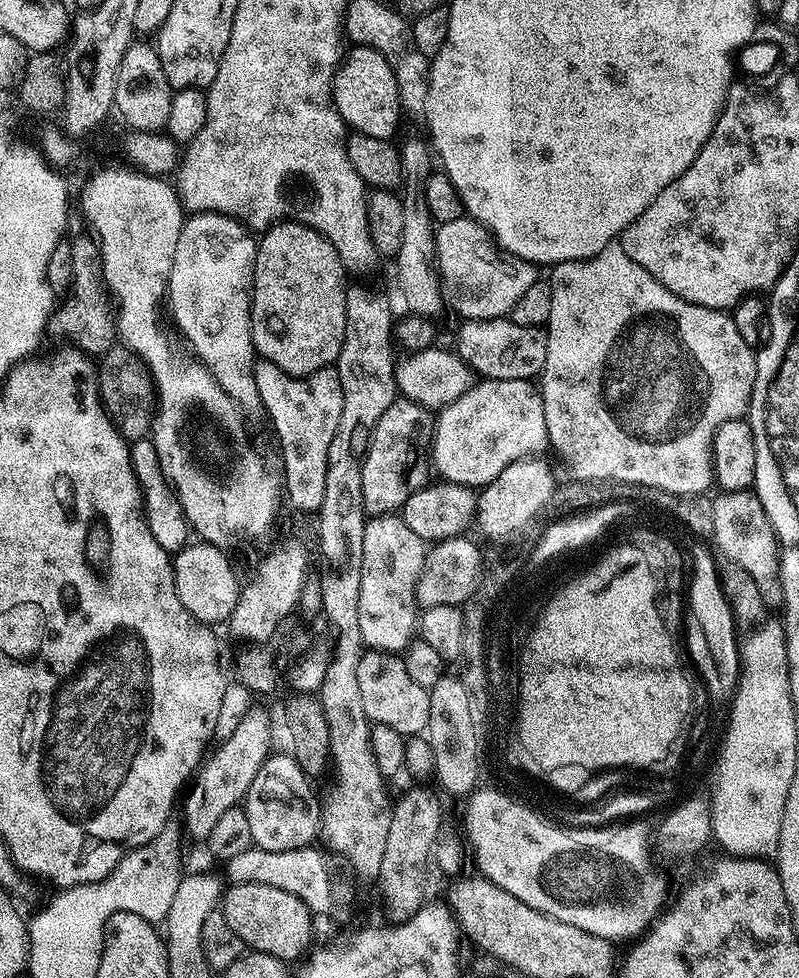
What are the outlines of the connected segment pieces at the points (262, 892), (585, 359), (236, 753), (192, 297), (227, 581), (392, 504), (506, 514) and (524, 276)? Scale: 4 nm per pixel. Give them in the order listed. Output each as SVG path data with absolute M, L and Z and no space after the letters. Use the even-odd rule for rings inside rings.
M233 883L222 897L222 911L226 922L230 922L230 928L242 938L244 944L251 951L270 954L285 962L293 962L292 960L296 959L299 961L309 951L308 943L312 940L314 914L308 909L302 898L298 898L286 890L280 890L278 886Z
M609 246L589 260L571 260L555 265L551 269L550 318L546 325L546 366L538 377L538 391L544 403L546 430L551 451L556 451L569 468L571 479L596 480L604 478L622 479L640 483L642 486L661 487L670 494L698 495L707 493L714 484L712 475L712 439L722 422L739 420L747 413L752 400L756 377L756 352L753 345L743 340L734 326L731 315L718 308L707 308L678 298L658 278L654 278L630 254L618 246Z
M249 707L236 724L236 729L220 745L217 743L201 763L187 789L188 797L186 792L182 800L184 828L200 842L207 841L210 830L214 830L225 810L237 807L247 797L258 770L262 770L264 760L273 751L270 718L264 709Z
M223 212L189 215L178 234L174 266L170 270L166 293L167 307L172 307L176 324L181 334L188 339L187 347L195 353L200 363L205 364L210 374L214 374L218 384L244 406L248 406L256 396L258 357L252 341L252 275L257 243L257 237L235 216L225 216Z
M195 543L186 545L177 556L175 553L172 560L172 572L176 576L176 593L182 606L190 610L195 620L216 626L219 620L227 621L231 617L240 597L242 584L241 581L236 581L236 572L228 561L229 553L225 549L213 544Z
M396 399L390 410L378 418L378 426L374 426L362 466L364 511L369 517L387 516L403 509L406 498L410 498L416 489L424 487L424 460L426 464L433 435L433 413L413 400Z
M525 458L516 460L494 482L485 484L479 489L476 497L475 527L480 527L484 536L492 540L504 540L515 532L520 532L536 515L548 507L548 499L558 487L558 480L552 477L552 468L544 458Z
M467 215L454 218L454 222L446 222L436 228L436 270L440 273L440 295L445 305L449 304L454 311L460 315L464 320L499 320L507 317L512 311L514 302L518 302L518 298L522 298L522 293L530 286L534 286L534 282L538 279L537 265L532 264L529 260L523 260L517 256L511 256L510 253L505 252L503 248L499 247L492 236L489 235L488 229L484 228L477 220L469 218Z

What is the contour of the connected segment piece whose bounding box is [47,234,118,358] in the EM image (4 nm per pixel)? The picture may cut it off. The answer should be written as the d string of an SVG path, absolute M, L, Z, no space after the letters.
M91 235L71 237L74 274L72 287L63 297L64 305L53 307L52 317L48 319L47 331L56 336L65 336L73 349L92 358L104 355L107 348L117 343L116 318L113 305L106 293L104 277L100 274L100 249Z

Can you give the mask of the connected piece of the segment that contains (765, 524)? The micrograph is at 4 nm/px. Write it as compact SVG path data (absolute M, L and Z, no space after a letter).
M755 491L720 492L712 501L714 506L714 530L711 539L716 540L719 555L730 558L742 566L742 570L750 573L750 578L758 582L758 590L762 590L765 601L781 595L778 579L778 561L780 546L776 543L776 531L766 518L766 510L762 510L762 502Z

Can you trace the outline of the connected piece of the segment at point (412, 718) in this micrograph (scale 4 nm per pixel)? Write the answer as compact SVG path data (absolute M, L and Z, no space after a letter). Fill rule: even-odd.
M365 651L358 662L358 686L362 689L362 706L372 724L390 726L390 730L398 730L398 734L405 738L419 737L427 729L430 718L429 689L411 680L403 655Z

